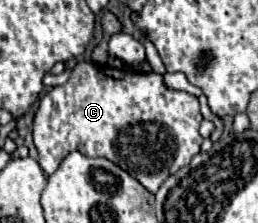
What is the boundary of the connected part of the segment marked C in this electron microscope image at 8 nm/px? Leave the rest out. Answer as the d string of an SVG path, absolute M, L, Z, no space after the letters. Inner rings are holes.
M82 61L72 69L70 79L64 85L54 87L40 101L34 117L34 145L38 149L38 163L46 175L52 175L70 151L82 149L82 153L88 157L110 159L112 163L126 169L132 177L136 177L150 193L156 193L172 173L186 167L192 157L200 153L200 123L202 113L198 99L184 91L168 89L162 81L162 75L112 69L92 61Z

